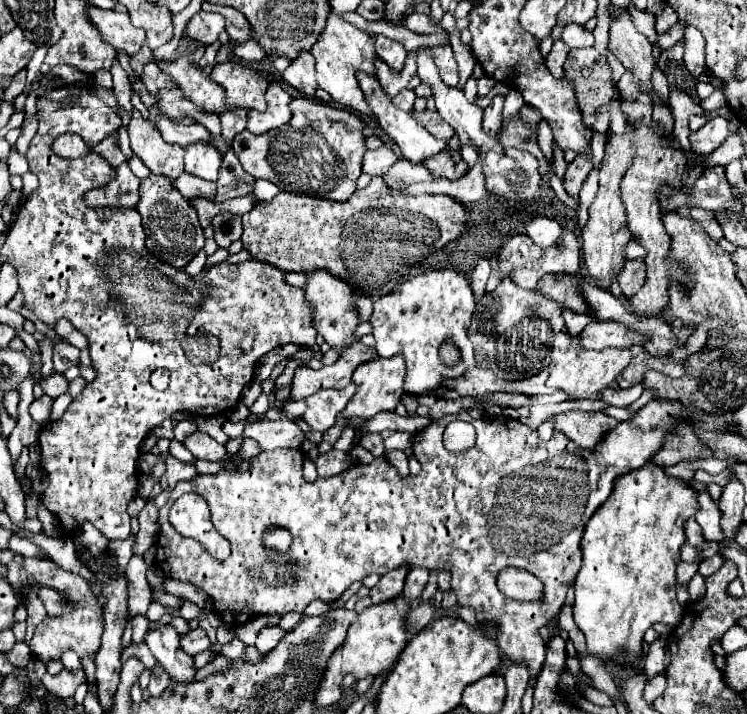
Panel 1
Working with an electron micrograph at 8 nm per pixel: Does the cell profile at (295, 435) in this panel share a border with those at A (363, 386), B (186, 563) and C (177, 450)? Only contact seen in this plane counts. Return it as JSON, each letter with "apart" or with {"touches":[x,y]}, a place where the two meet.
{"A":"apart","B":{"touches":[279,448]},"C":"apart"}

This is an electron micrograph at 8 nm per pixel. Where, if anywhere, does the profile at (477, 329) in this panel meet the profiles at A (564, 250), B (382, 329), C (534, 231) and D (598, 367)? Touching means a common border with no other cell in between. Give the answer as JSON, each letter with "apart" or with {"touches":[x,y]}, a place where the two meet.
{"A":{"touches":[518,284]},"B":{"touches":[469,334]},"C":"apart","D":{"touches":[551,346]}}

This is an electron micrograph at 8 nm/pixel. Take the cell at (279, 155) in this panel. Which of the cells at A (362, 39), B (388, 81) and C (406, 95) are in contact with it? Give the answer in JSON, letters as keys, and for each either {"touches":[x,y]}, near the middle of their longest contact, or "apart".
{"A":{"touches":[345,107]},"B":"apart","C":"apart"}

